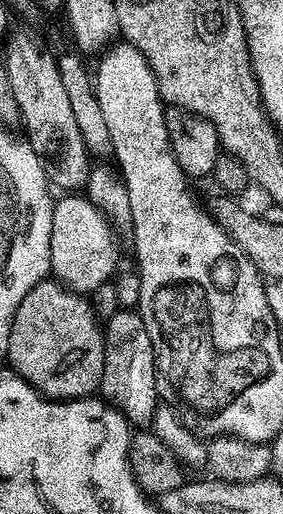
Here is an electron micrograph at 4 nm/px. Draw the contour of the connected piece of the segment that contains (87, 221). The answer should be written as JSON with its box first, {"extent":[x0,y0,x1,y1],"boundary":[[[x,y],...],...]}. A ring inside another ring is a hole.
{"extent":[50,193,119,297],"boundary":[[[67,193],[62,196],[64,199],[56,202],[53,206],[53,229],[51,230],[51,269],[50,274],[54,276],[58,282],[62,283],[68,291],[76,291],[77,294],[84,297],[90,296],[93,291],[97,289],[102,283],[108,282],[116,274],[117,266],[115,262],[118,261],[119,255],[115,252],[115,242],[117,242],[116,236],[113,234],[111,227],[107,224],[107,219],[104,218],[103,214],[99,212],[93,204],[90,203],[86,197],[79,193]]]}

